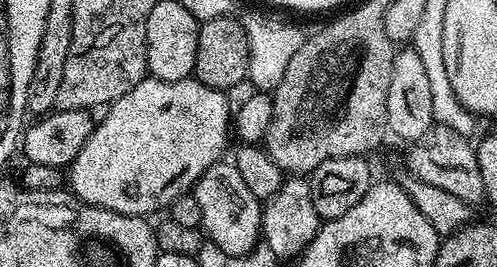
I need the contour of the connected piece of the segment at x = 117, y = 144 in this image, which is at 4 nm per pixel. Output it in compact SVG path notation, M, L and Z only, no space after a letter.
M147 76L122 99L107 106L104 118L95 122L90 139L78 151L66 169L66 181L70 191L79 201L99 205L102 209L118 211L122 215L147 218L148 213L167 210L174 199L189 192L196 180L212 165L221 160L230 137L229 94L196 80L195 76L177 81L163 81Z

